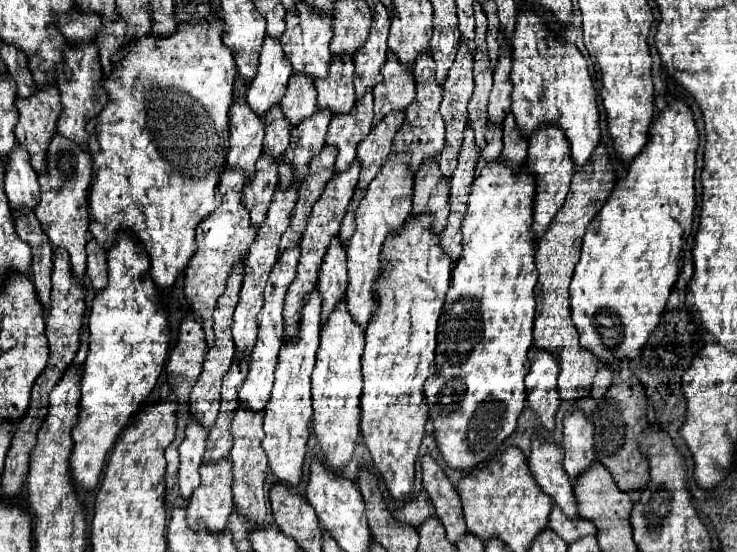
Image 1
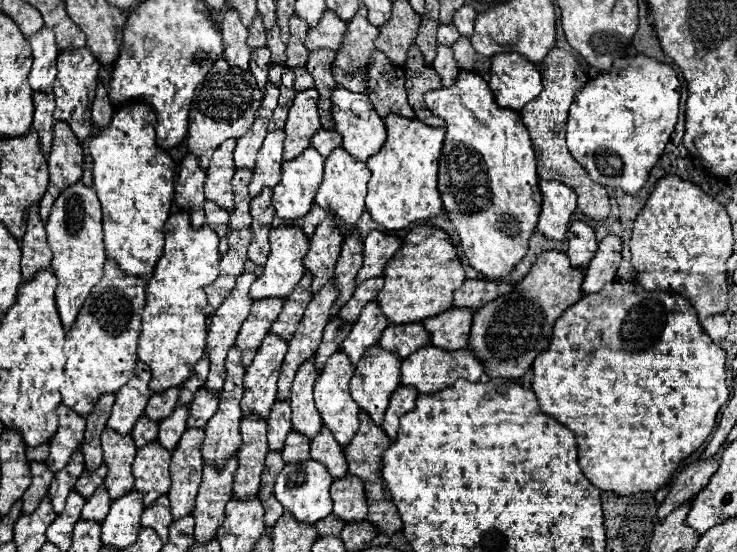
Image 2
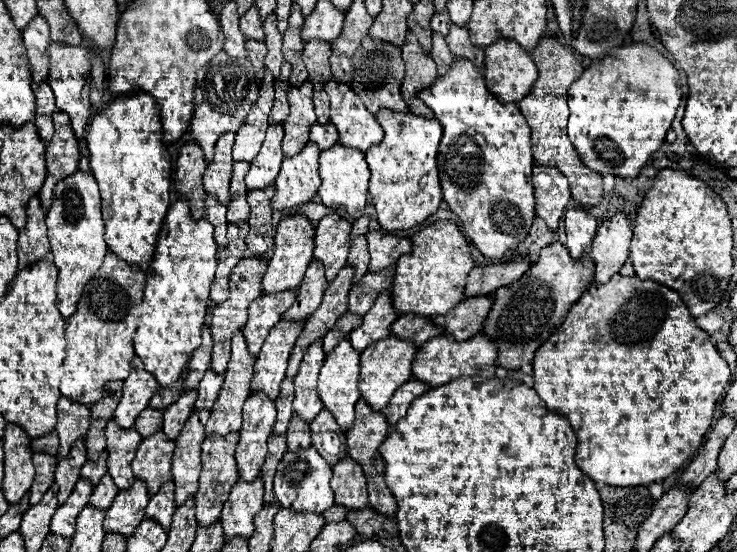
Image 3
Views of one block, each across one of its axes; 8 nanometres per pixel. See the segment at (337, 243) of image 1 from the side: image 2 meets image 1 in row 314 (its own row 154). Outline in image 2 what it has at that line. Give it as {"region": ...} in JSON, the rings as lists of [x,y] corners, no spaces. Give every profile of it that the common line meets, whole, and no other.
{"region":[[[318,130],[314,136],[312,136],[312,146],[326,158],[330,156],[330,152],[334,148],[340,148],[342,146],[342,138],[338,136],[338,132],[334,130]]]}

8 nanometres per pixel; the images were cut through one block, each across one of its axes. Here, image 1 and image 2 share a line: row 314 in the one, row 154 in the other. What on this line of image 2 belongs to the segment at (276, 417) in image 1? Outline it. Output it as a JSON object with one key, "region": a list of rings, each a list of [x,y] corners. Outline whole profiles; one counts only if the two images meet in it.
{"region":[[[306,148],[296,160],[284,162],[282,178],[274,186],[272,196],[276,214],[286,220],[296,220],[308,214],[322,182],[322,174],[324,158],[314,148]]]}

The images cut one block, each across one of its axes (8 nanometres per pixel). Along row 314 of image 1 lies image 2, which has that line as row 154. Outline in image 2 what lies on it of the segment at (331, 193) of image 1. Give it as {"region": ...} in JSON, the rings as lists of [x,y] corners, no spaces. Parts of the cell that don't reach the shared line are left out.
{"region":[[[314,88],[296,94],[284,126],[284,160],[294,160],[296,156],[300,156],[310,146],[310,138],[314,136],[314,132],[320,130],[316,102],[318,92]]]}

